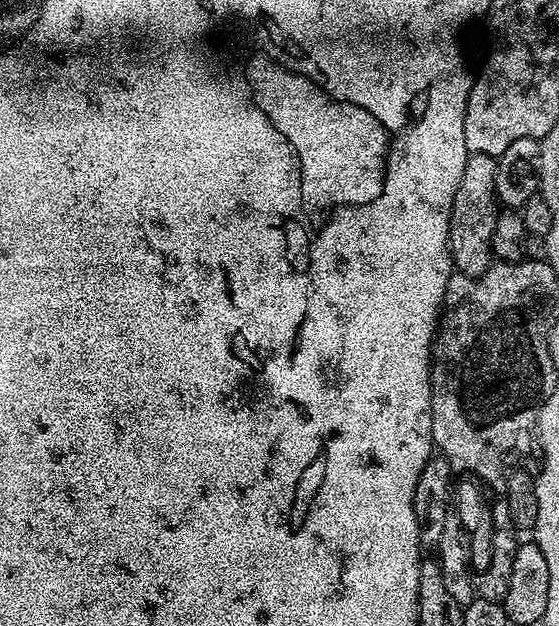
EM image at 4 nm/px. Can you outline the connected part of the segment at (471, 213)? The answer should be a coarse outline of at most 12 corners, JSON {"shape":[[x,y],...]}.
{"shape":[[470,154],[449,217],[456,273],[494,261],[497,159]]}

